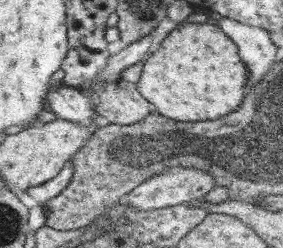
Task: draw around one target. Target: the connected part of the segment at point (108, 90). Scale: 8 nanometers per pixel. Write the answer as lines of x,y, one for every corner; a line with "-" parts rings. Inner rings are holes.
121,78
103,84
94,111
104,123
123,126
140,122
144,117
155,113
153,104
141,97
136,90
136,84

